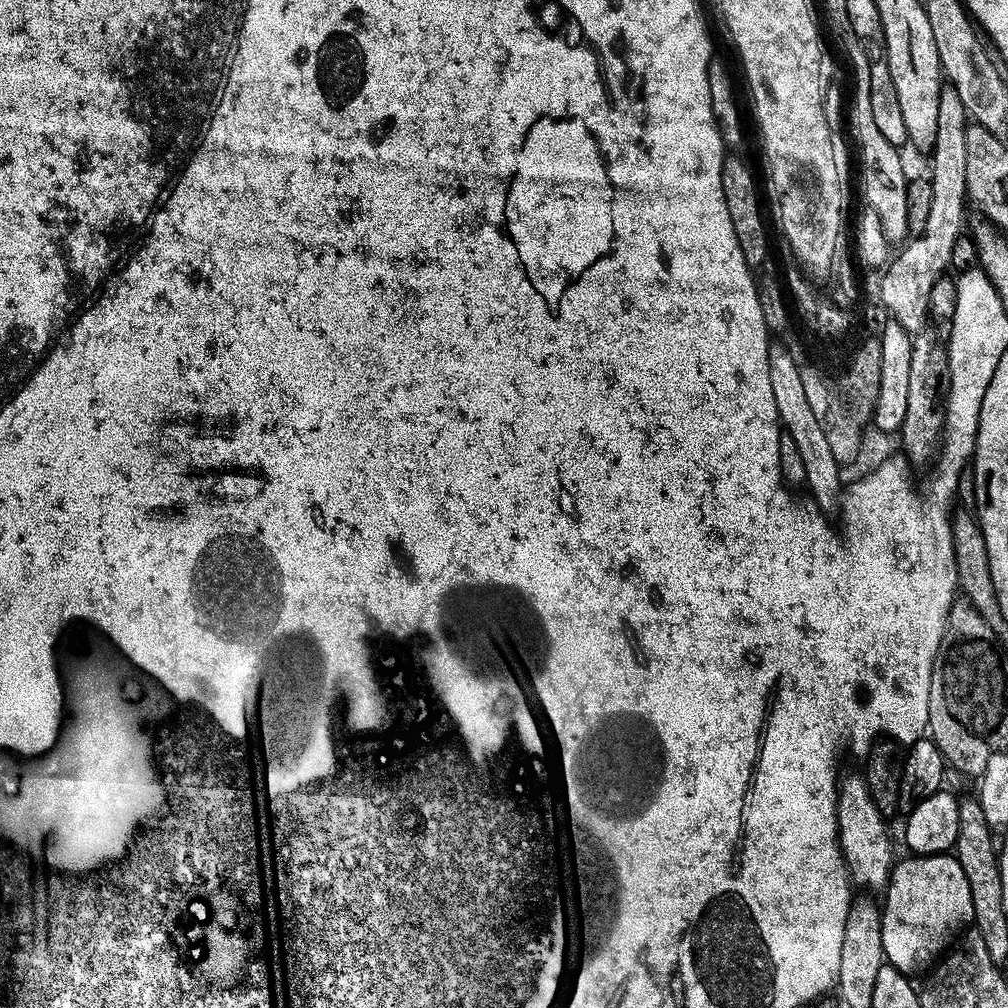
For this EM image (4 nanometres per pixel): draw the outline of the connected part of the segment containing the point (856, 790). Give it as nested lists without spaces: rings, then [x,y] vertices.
[[[863,775],[848,776],[839,781],[836,797],[836,821],[840,827],[840,852],[848,866],[848,875],[855,887],[880,888],[887,885],[894,867],[892,840],[888,837],[886,818],[874,806]]]

